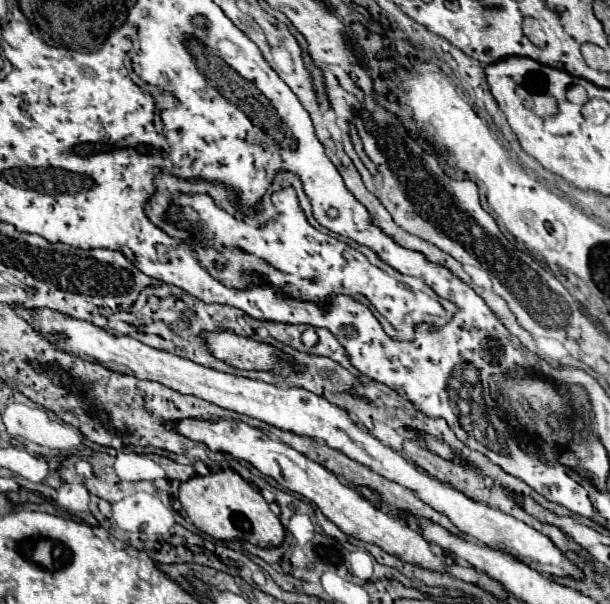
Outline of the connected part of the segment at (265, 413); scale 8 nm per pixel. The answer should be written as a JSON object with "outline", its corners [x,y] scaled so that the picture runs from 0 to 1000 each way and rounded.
{"outline":[[[80,512],[48,515],[48,531],[77,561],[84,561],[93,578],[130,588],[133,594],[159,598],[182,614],[218,621],[225,627],[261,631],[270,641],[287,644],[300,654],[320,654],[320,657],[346,664],[346,667],[352,667],[366,677],[379,677],[379,680],[389,680],[395,687],[428,694],[428,697],[434,697],[448,707],[533,730],[539,740],[546,740],[546,743],[566,750],[569,757],[602,770],[605,776],[618,780],[631,793],[651,796],[661,806],[677,810],[687,820],[687,826],[703,833],[710,843],[730,849],[759,882],[766,882],[775,892],[795,899],[798,906],[815,906],[815,912],[828,912],[831,919],[854,925],[854,932],[867,932],[867,939],[874,939],[877,945],[887,945],[890,952],[933,955],[933,959],[943,959],[943,962],[952,962],[959,955],[956,945],[933,922],[926,922],[897,886],[870,876],[867,869],[861,869],[857,863],[848,863],[844,856],[838,856],[831,849],[821,849],[815,843],[805,843],[802,836],[779,833],[779,829],[766,826],[749,810],[726,806],[720,796],[703,790],[697,780],[680,776],[670,763],[664,763],[648,747],[631,740],[608,717],[589,710],[562,677],[556,677],[552,671],[543,671],[539,664],[526,661],[523,654],[516,654],[503,644],[454,641],[454,637],[405,627],[405,624],[395,624],[395,621],[339,611],[333,604],[323,604],[323,601],[307,598],[300,591],[280,588],[274,581],[241,575],[218,558],[185,558],[175,548],[169,548],[169,545],[162,545],[162,541],[143,535],[143,531],[120,528],[120,525],[110,525],[110,522],[100,522],[93,515],[80,515]]]}

